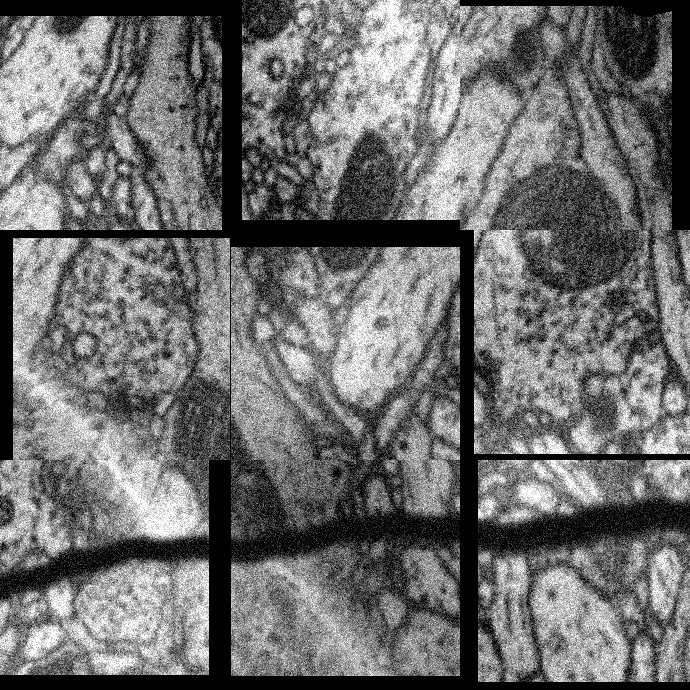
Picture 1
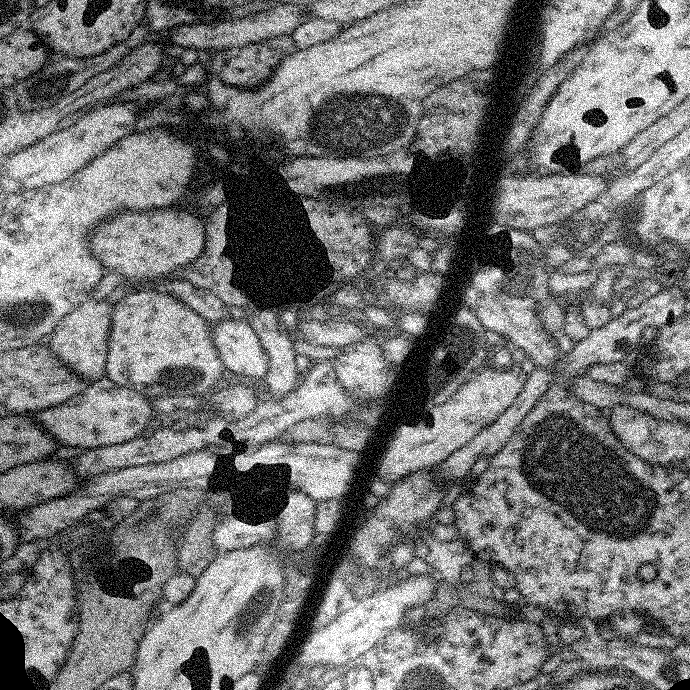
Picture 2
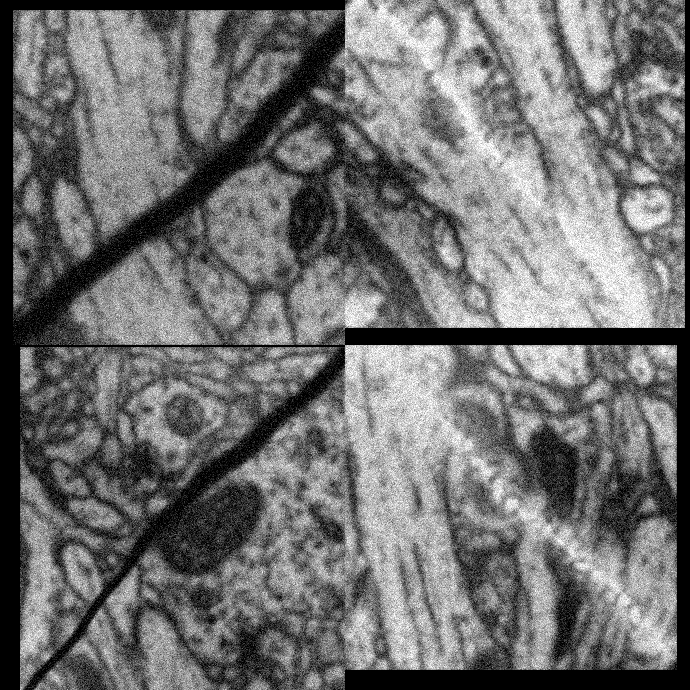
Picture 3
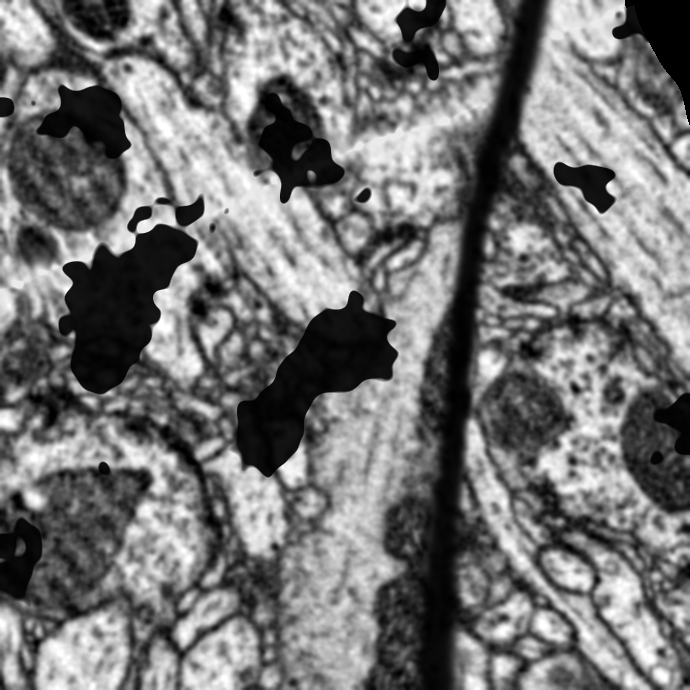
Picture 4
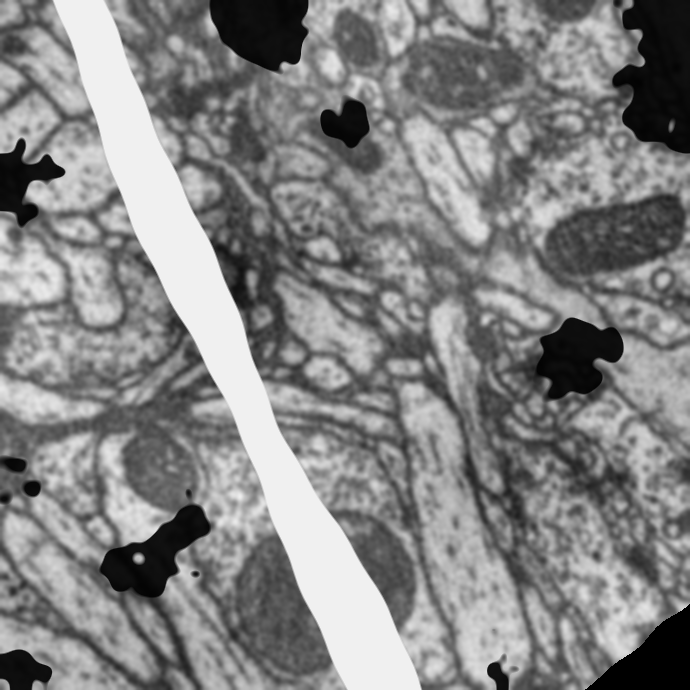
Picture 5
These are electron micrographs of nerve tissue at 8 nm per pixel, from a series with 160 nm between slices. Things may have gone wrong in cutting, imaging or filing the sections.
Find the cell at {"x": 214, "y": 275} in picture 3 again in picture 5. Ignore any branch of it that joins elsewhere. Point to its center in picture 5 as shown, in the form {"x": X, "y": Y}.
{"x": 18, "y": 131}

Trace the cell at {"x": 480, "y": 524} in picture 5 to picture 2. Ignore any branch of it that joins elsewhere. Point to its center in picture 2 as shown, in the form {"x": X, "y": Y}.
{"x": 676, "y": 46}

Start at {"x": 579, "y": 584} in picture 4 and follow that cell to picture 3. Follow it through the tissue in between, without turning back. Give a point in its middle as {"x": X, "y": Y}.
{"x": 645, "y": 209}

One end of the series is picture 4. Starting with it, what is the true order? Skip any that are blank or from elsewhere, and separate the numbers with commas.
4, 1, 5, 2, 3

